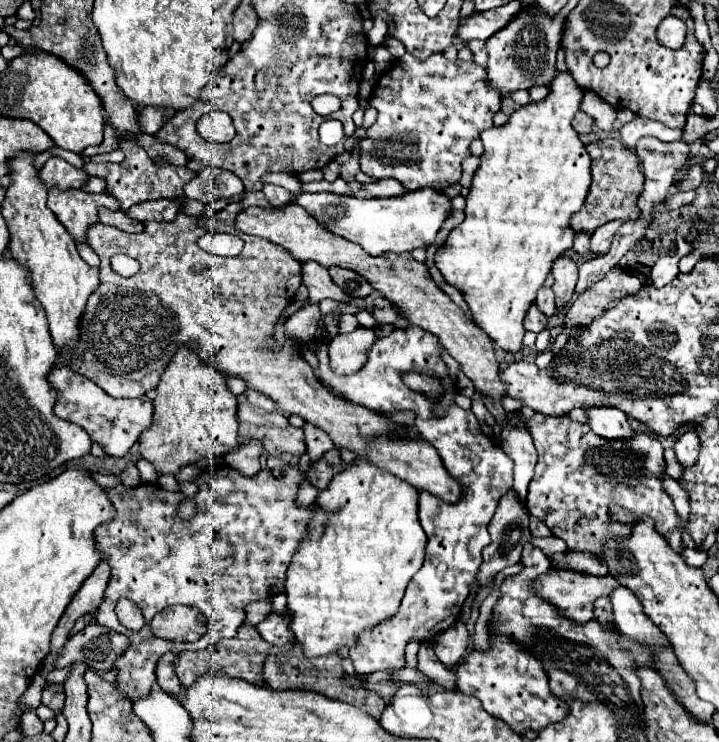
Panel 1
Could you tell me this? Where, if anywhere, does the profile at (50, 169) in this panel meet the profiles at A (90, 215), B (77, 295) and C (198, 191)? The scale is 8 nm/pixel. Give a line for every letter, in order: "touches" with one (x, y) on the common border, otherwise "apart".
A: touches (64, 189)
B: touches (42, 180)
C: apart

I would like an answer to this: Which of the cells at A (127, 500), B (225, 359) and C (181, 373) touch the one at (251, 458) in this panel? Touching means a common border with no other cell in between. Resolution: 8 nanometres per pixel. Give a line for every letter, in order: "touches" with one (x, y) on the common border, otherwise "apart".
A: touches (249, 475)
B: apart
C: touches (233, 449)

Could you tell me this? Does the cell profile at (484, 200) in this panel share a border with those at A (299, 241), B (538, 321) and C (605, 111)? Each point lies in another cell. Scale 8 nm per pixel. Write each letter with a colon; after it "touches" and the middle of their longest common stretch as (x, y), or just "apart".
A: touches (483, 330)
B: touches (525, 315)
C: touches (582, 100)

